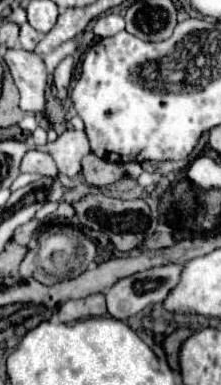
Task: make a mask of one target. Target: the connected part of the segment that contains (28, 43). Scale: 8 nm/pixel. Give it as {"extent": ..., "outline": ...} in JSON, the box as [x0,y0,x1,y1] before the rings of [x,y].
{"extent":[20,23,42,51],"outline":[[[30,23],[20,25],[20,45],[22,45],[22,49],[34,51],[34,47],[38,45],[40,39],[42,39],[42,33],[38,33]]]}

